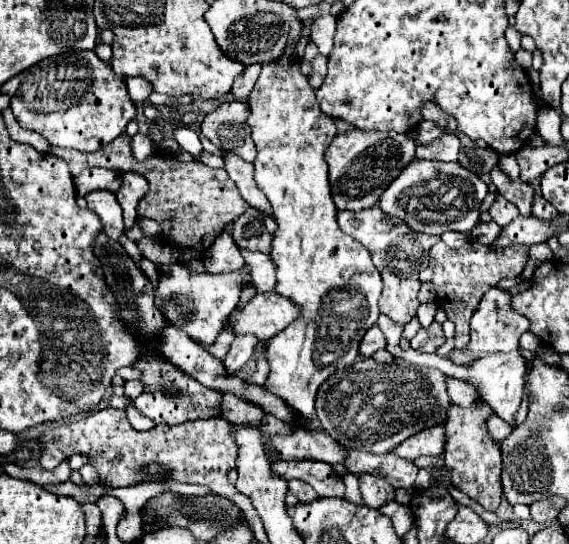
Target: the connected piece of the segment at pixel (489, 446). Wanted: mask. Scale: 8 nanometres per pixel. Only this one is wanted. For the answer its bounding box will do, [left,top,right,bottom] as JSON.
[444,400,502,512]

